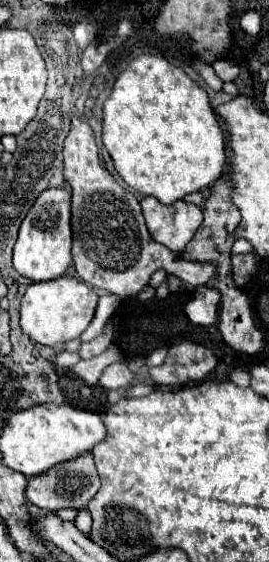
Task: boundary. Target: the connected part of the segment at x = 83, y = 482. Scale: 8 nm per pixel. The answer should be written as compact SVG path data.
M86 453L74 461L56 465L54 469L50 469L38 477L32 477L26 487L28 487L28 501L40 509L46 509L46 511L58 511L64 507L84 509L88 505L88 501L96 495L96 491L100 487L100 479L98 479L98 473L96 473L96 467L92 461L92 453Z

